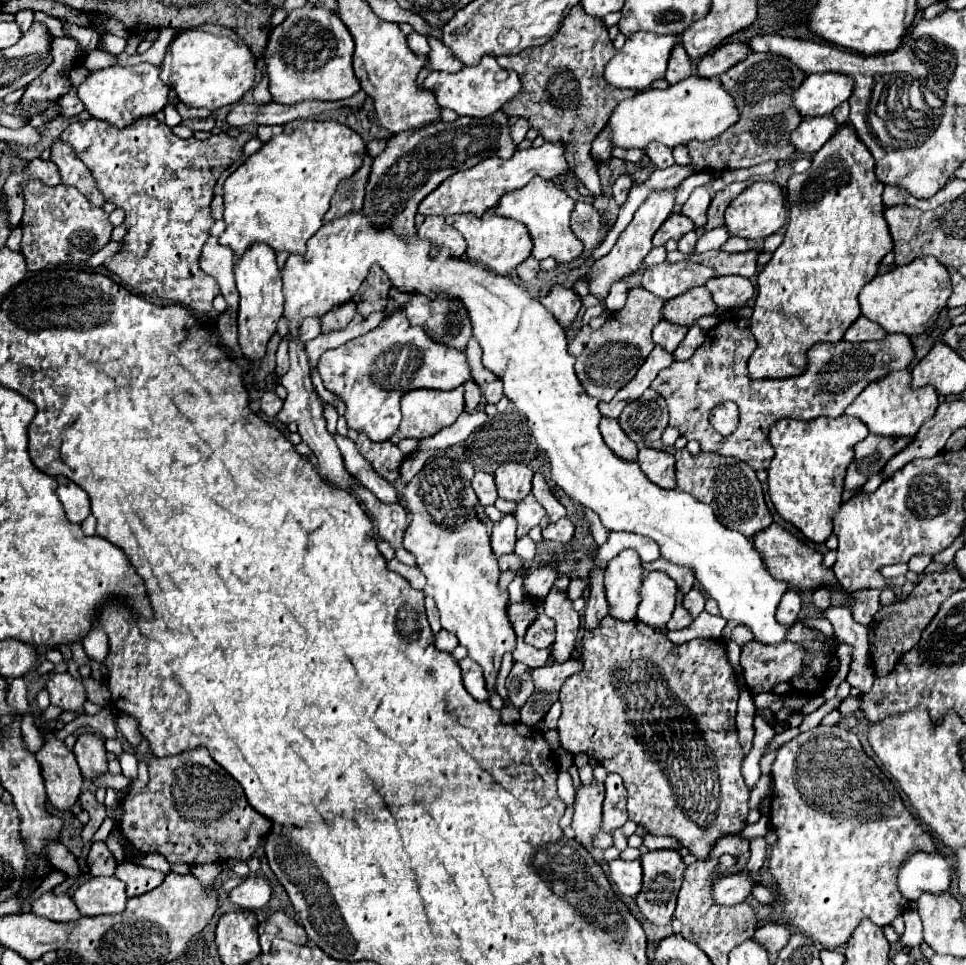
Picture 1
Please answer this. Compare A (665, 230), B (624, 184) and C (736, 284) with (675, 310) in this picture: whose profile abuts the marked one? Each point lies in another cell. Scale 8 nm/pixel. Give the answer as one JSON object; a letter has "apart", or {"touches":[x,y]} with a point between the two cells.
{"A":"apart","B":"apart","C":{"touches":[711,297]}}

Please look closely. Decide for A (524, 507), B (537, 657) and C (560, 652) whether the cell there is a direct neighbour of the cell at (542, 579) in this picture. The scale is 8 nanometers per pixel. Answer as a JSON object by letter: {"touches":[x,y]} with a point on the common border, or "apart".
{"A":"apart","B":"apart","C":{"touches":[547,595]}}

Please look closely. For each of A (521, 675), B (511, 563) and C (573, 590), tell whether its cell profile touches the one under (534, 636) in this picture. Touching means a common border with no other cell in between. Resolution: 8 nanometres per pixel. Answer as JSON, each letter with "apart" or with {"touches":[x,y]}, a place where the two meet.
{"A":"apart","B":"apart","C":"apart"}

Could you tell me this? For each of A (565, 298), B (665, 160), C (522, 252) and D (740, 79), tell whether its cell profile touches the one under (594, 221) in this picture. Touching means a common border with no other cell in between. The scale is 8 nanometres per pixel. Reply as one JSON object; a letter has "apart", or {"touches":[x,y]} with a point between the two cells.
{"A":"apart","B":"apart","C":"apart","D":{"touches":[604,237]}}

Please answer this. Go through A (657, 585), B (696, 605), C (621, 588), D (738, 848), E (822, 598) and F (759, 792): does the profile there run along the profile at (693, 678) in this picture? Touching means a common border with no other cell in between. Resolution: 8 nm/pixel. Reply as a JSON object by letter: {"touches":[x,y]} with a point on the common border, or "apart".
{"A":{"touches":[645,623]},"B":"apart","C":{"touches":[620,619]},"D":{"touches":[717,840]},"E":"apart","F":{"touches":[748,800]}}

